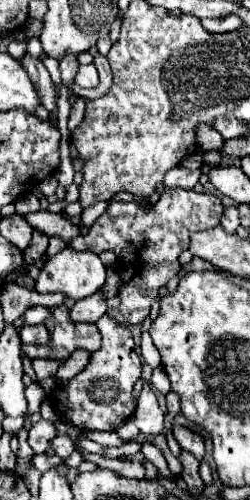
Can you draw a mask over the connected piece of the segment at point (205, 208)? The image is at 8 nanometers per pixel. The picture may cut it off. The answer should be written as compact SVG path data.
M165 189L153 209L141 209L139 203L111 203L107 211L91 225L87 235L75 237L69 241L69 245L77 251L91 251L91 253L103 253L103 251L115 251L117 263L121 267L121 283L119 283L119 297L121 305L117 309L109 309L107 315L115 319L121 325L137 325L143 323L143 319L149 315L153 301L157 299L157 293L171 277L175 277L181 271L181 265L177 261L179 253L189 247L189 235L195 231L205 231L219 225L219 219L223 215L221 199L213 193L195 193L193 189Z

